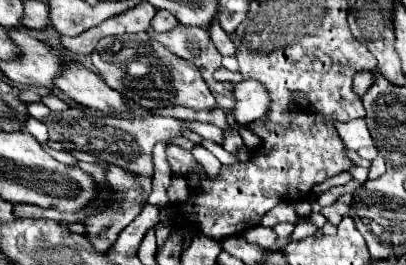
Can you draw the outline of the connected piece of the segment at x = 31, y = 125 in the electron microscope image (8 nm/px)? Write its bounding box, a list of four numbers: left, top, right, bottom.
[26,116,48,144]

